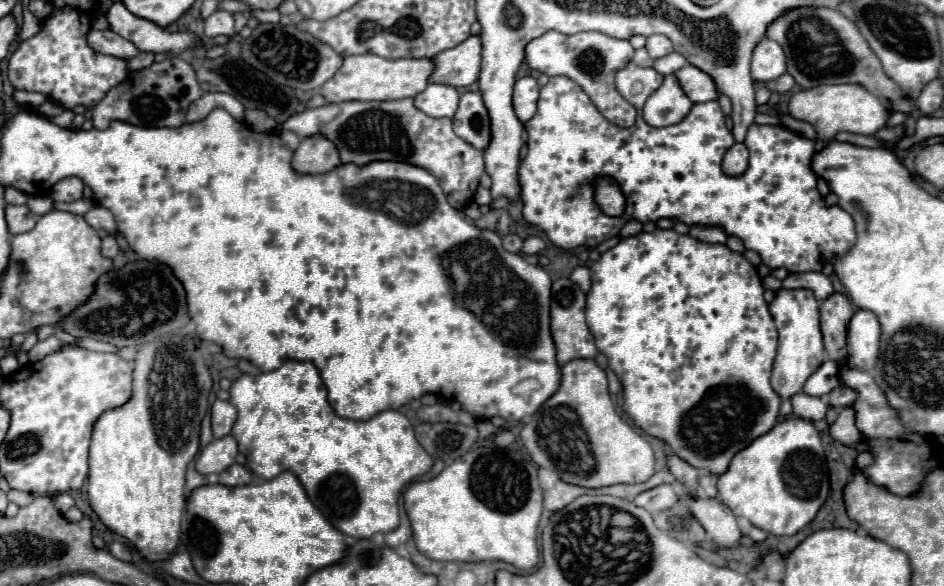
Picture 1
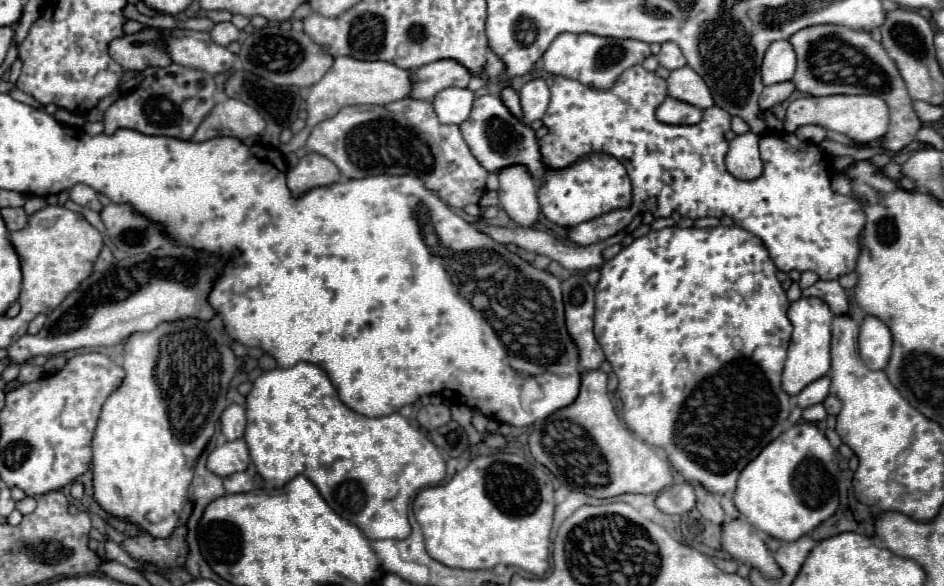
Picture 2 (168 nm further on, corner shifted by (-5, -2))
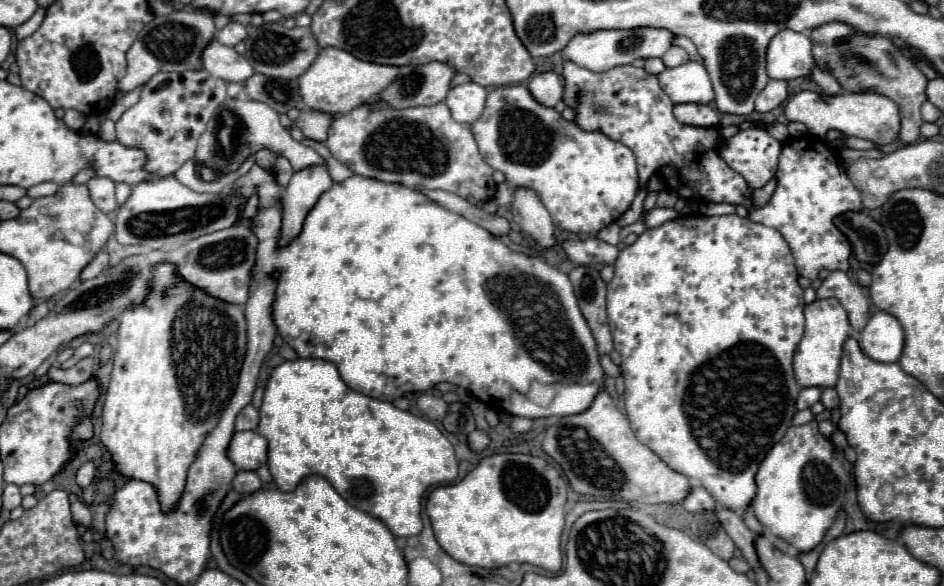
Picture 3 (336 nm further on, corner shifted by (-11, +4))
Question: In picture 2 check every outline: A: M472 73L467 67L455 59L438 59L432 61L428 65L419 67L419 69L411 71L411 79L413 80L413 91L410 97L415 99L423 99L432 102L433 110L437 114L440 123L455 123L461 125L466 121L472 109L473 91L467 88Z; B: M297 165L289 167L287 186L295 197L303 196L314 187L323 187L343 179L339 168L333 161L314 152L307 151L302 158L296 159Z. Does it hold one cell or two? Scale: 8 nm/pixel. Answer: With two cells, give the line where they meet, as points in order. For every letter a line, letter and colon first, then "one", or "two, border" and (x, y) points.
A: two, border (466, 88), (447, 86), (442, 88), (432, 98), (432, 101)
B: one

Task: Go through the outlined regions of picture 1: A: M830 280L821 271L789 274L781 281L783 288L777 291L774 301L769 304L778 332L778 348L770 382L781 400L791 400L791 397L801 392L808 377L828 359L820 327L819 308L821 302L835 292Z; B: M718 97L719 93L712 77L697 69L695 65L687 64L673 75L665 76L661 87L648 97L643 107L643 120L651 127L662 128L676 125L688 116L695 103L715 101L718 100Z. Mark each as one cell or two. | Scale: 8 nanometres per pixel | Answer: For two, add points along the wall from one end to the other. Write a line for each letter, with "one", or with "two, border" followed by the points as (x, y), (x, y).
A: two, border (782, 288), (807, 288), (820, 302)
B: two, border (672, 76), (679, 84), (681, 90), (694, 103)

